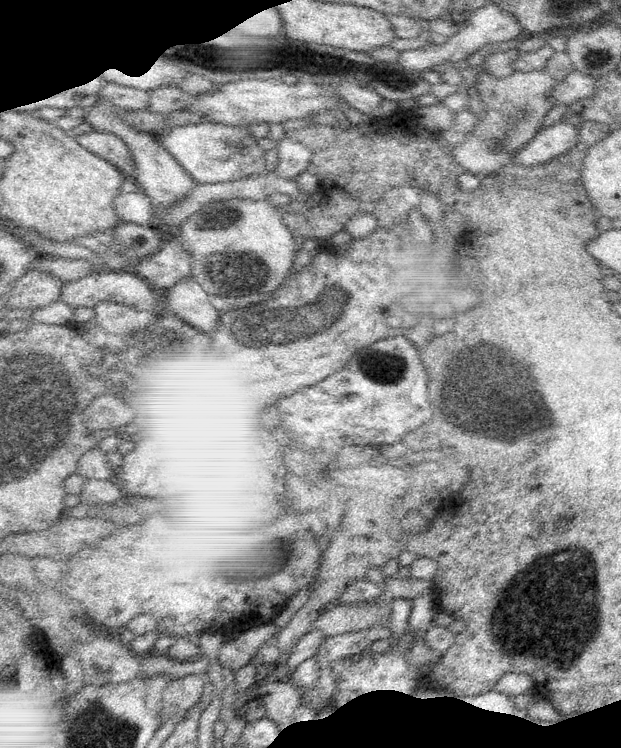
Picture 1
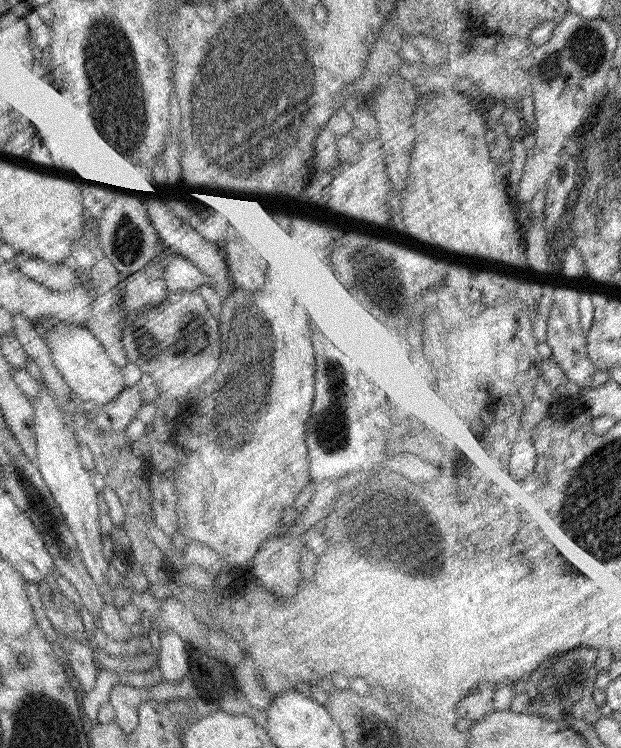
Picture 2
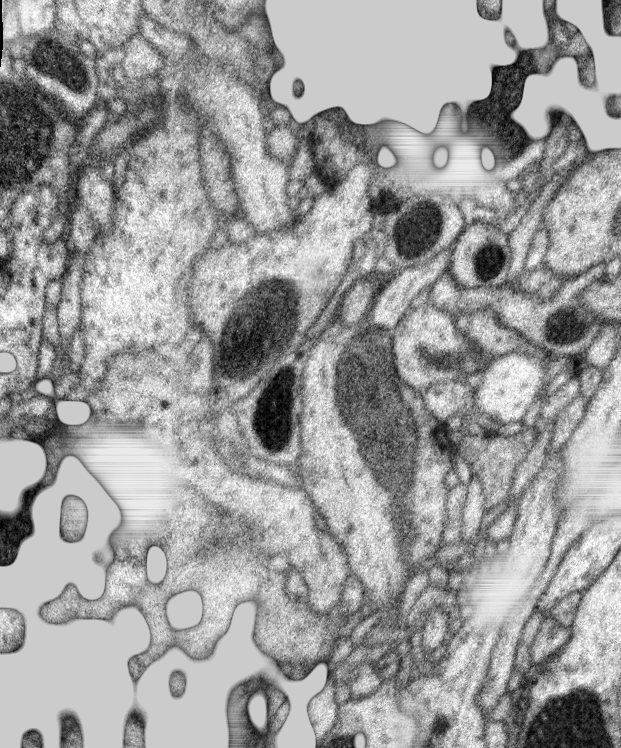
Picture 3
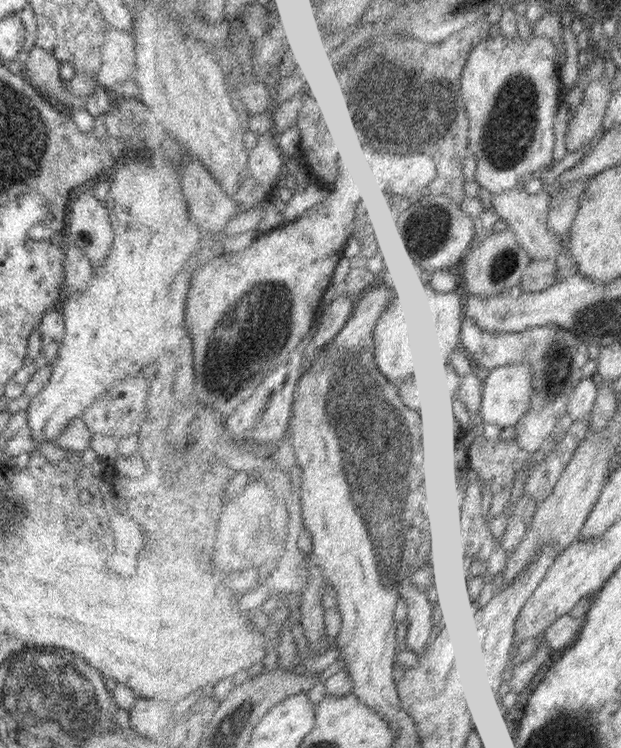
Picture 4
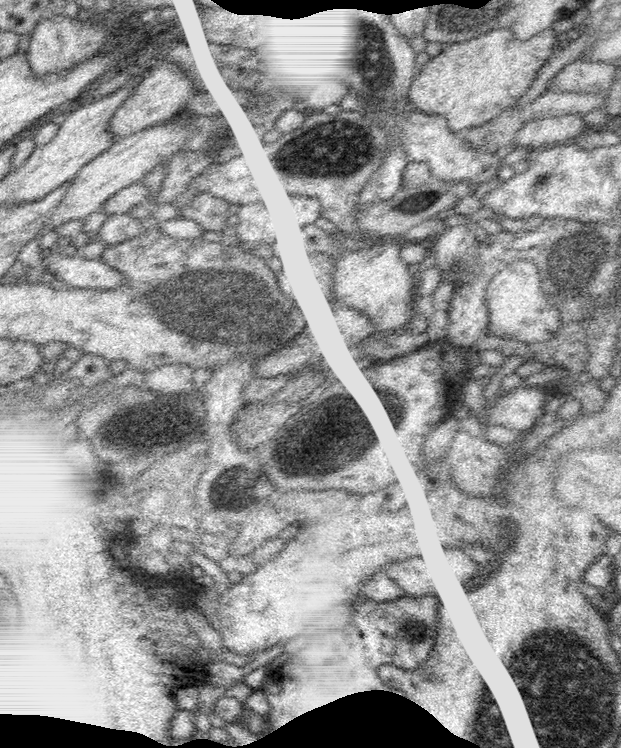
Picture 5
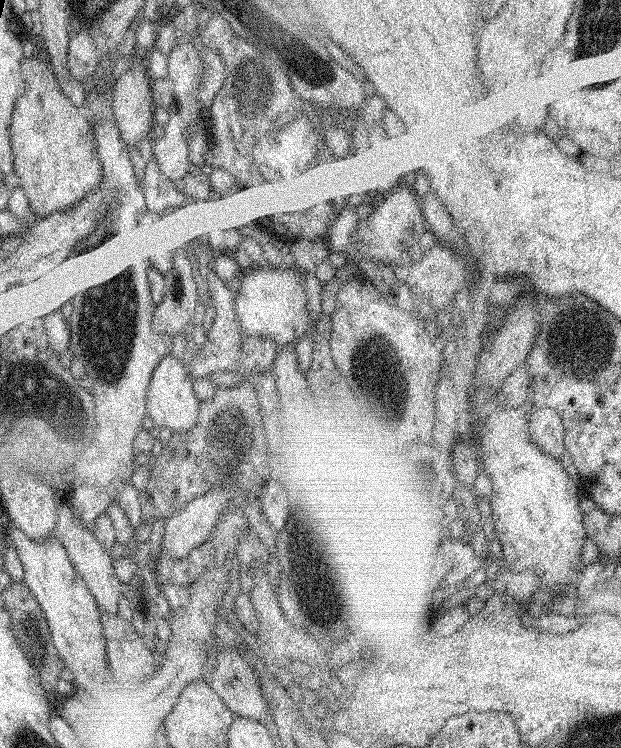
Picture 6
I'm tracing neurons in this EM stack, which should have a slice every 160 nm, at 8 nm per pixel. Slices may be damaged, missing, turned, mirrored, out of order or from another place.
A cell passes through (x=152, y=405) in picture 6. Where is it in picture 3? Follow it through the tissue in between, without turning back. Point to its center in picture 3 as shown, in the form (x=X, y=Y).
(x=510, y=386)

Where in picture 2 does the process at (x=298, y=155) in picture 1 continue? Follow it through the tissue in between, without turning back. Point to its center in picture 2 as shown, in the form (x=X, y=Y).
(x=114, y=417)

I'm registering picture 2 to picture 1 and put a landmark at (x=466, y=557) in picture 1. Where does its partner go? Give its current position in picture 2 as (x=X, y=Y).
(x=541, y=441)

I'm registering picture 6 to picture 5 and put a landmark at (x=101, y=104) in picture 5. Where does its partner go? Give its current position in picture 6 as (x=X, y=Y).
(x=3, y=514)

